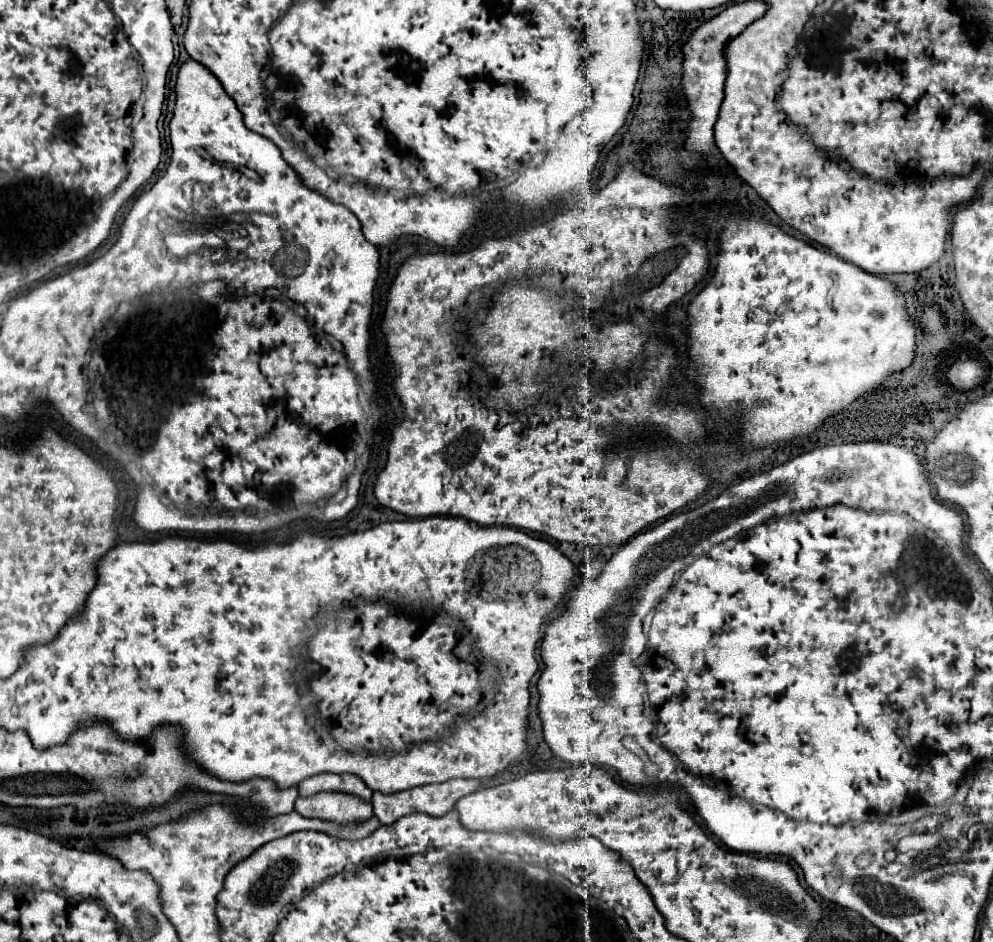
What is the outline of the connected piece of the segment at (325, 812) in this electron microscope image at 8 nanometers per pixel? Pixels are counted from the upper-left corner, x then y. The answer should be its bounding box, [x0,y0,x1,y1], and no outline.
[296,792,374,826]

